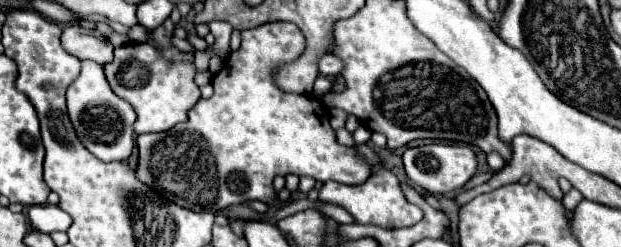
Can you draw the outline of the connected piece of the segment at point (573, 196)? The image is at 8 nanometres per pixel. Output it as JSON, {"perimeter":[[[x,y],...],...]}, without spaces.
{"perimeter":[[[572,188],[568,193],[563,196],[562,202],[567,211],[573,212],[577,204],[583,200],[581,193]]]}

